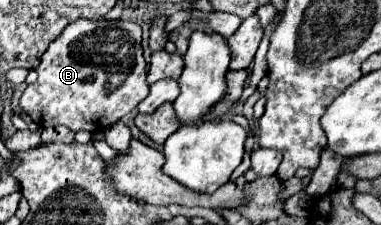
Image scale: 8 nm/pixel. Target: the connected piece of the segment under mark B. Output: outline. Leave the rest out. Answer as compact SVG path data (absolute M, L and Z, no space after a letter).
M77 20L51 42L37 66L37 82L27 86L21 96L21 108L39 126L63 124L73 132L101 132L149 94L145 60L141 50L141 26L121 20Z

